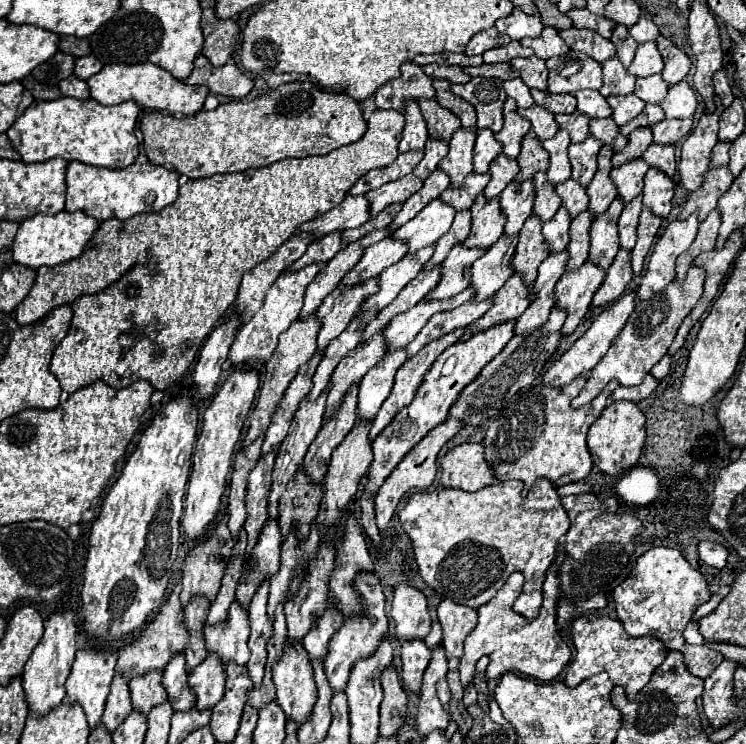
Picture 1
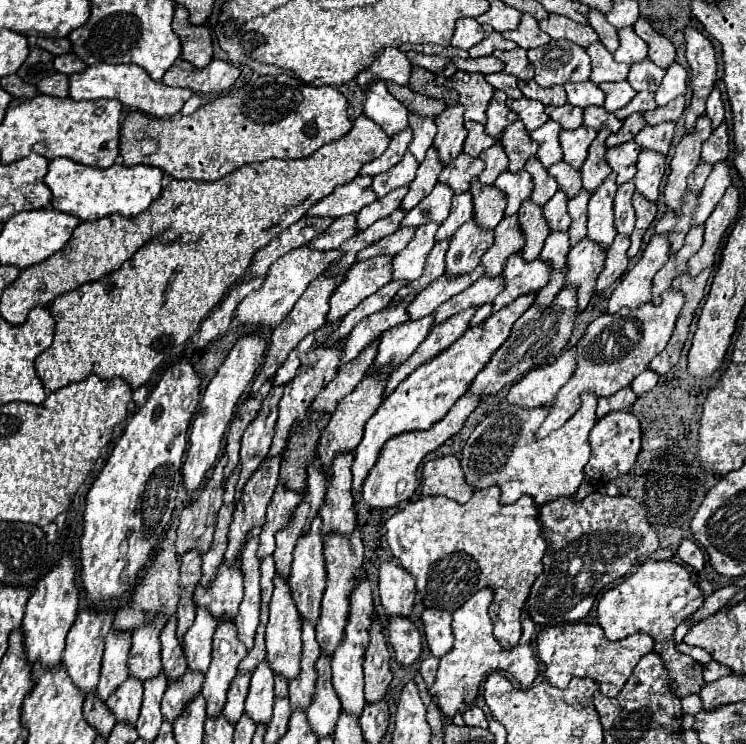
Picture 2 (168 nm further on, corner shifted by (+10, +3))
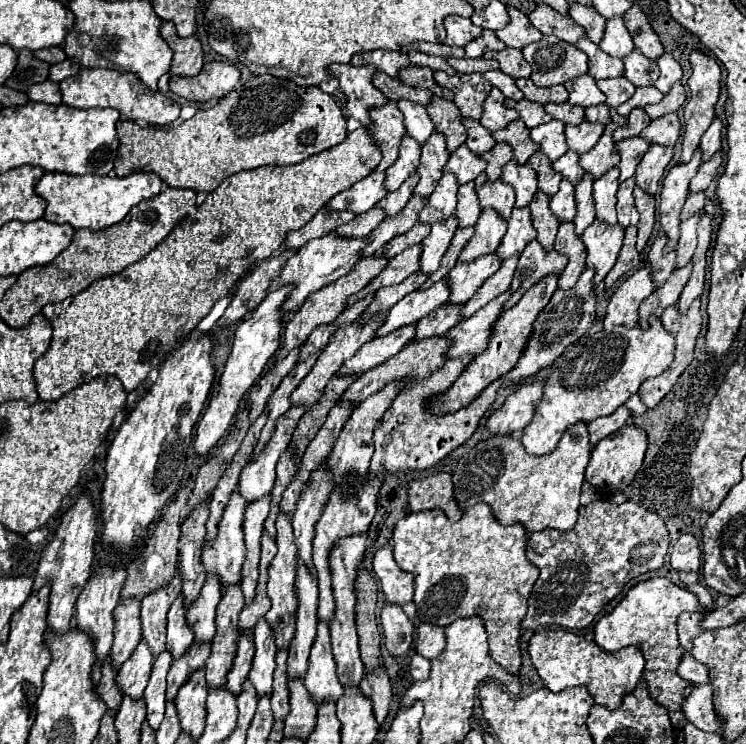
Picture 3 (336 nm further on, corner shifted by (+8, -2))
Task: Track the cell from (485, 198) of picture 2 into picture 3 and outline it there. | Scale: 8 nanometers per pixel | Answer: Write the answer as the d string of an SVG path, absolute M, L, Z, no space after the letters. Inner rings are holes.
M483 173L475 179L475 189L477 189L481 209L493 207L503 219L509 219L513 211L513 203L515 203L515 193L511 185L503 183L501 179L489 181L487 175Z

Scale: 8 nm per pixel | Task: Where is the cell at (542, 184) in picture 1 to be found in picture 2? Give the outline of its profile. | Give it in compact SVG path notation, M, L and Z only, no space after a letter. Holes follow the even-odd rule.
M533 156L527 160L525 164L525 170L531 174L533 182L535 182L535 190L531 194L531 198L543 206L545 202L549 202L553 198L553 194L557 192L557 182L549 176L549 172L543 168L543 164Z

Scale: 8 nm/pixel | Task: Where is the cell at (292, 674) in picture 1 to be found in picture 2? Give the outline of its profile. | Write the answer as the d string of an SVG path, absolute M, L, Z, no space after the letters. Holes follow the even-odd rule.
M275 574L273 582L275 582L275 590L269 604L271 612L269 612L269 624L267 624L267 658L275 674L283 674L287 680L293 680L297 676L299 658L301 658L301 618L295 608L289 582L281 578L281 574Z

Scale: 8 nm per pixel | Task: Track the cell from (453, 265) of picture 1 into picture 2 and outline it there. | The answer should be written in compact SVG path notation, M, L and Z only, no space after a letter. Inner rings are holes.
M473 218L461 226L451 238L451 246L447 250L447 274L467 274L473 272L481 256L493 246L495 232L481 228Z

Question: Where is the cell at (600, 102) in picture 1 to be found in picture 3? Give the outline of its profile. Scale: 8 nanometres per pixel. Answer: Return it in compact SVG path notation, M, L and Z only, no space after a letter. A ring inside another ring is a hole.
M581 75L577 81L569 81L565 87L569 91L571 105L591 107L591 105L605 103L605 95L599 91L599 87L595 85L595 79L591 75Z

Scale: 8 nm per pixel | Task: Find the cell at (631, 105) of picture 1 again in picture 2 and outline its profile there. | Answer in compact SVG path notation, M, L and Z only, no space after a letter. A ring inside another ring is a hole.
M621 80L621 82L603 82L599 84L599 88L605 92L605 110L609 112L615 112L619 110L621 106L629 104L631 98L637 94L627 80Z

